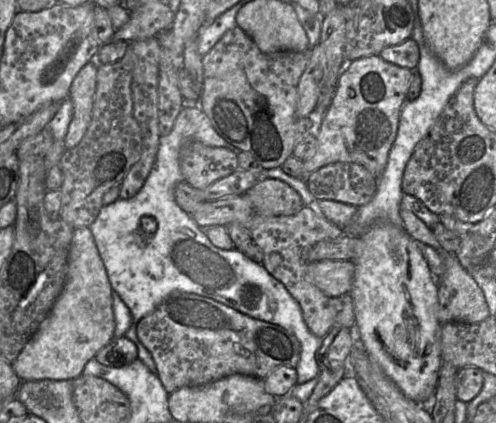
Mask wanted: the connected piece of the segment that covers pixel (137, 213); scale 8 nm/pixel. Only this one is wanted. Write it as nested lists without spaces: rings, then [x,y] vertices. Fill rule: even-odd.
[[[184,99],[184,106],[171,132],[160,137],[156,161],[141,190],[131,199],[119,198],[103,206],[89,227],[111,288],[117,292],[131,313],[131,325],[123,336],[135,344],[138,359],[156,374],[153,358],[137,336],[137,325],[140,320],[149,315],[173,292],[211,298],[249,317],[278,325],[298,339],[301,354],[295,368],[297,384],[288,395],[305,404],[318,382],[320,372],[316,352],[321,347],[323,338],[315,336],[309,330],[299,303],[283,283],[269,274],[263,264],[255,263],[235,248],[223,250],[214,246],[191,215],[176,203],[175,186],[184,181],[179,163],[180,149],[189,139],[211,147],[226,148],[236,154],[242,151],[216,132],[199,103],[186,103]],[[145,216],[156,221],[155,233],[141,234],[140,222]]]

